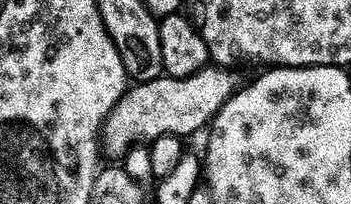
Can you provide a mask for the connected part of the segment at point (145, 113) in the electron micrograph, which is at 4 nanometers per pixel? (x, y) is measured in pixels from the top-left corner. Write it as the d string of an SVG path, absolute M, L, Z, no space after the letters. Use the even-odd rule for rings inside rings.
M210 65L186 79L162 77L150 83L137 83L130 86L105 122L103 128L104 154L108 158L109 155L113 158L110 160L121 161L134 147L144 144L146 141L154 141L165 135L187 137L187 135L195 134L196 131L203 130L202 132L204 132L212 124L217 114L221 112L226 101L238 90L239 83L233 80L233 75L232 70Z

